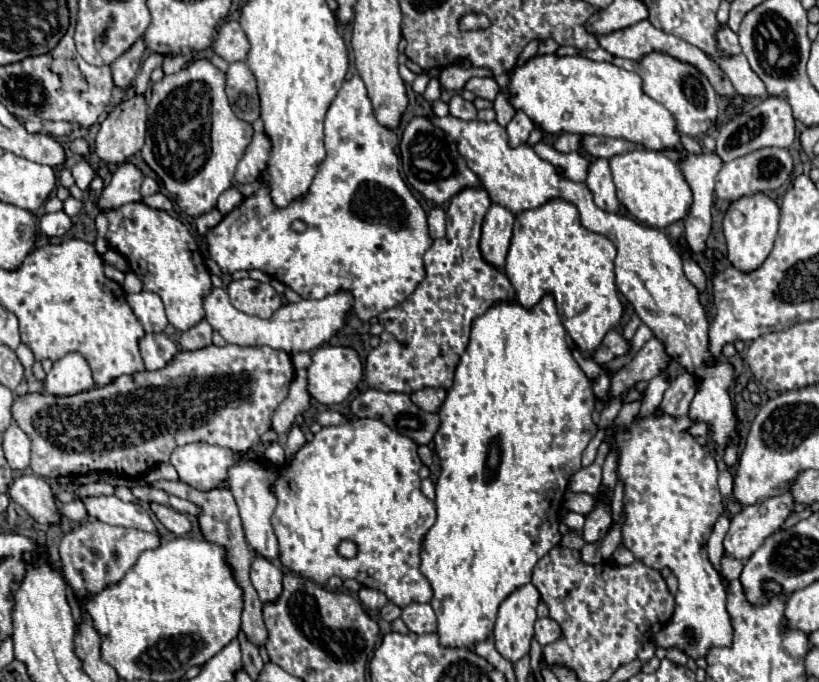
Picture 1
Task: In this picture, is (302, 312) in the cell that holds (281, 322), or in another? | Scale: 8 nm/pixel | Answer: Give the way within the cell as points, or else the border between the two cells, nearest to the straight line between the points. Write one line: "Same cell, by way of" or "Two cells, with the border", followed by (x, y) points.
Same cell, by way of (289, 308)

